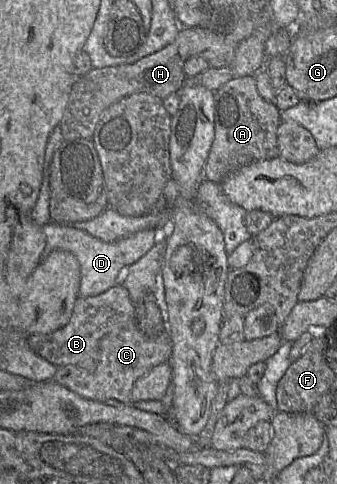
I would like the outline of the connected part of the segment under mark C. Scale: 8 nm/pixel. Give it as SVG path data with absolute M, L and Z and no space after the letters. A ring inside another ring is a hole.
M135 324L113 331L101 340L100 361L95 369L87 370L75 365L58 366L53 380L84 398L99 402L116 399L123 404L133 403L131 391L135 381L155 366L169 362L171 354L172 341L168 325L161 336L150 338Z

